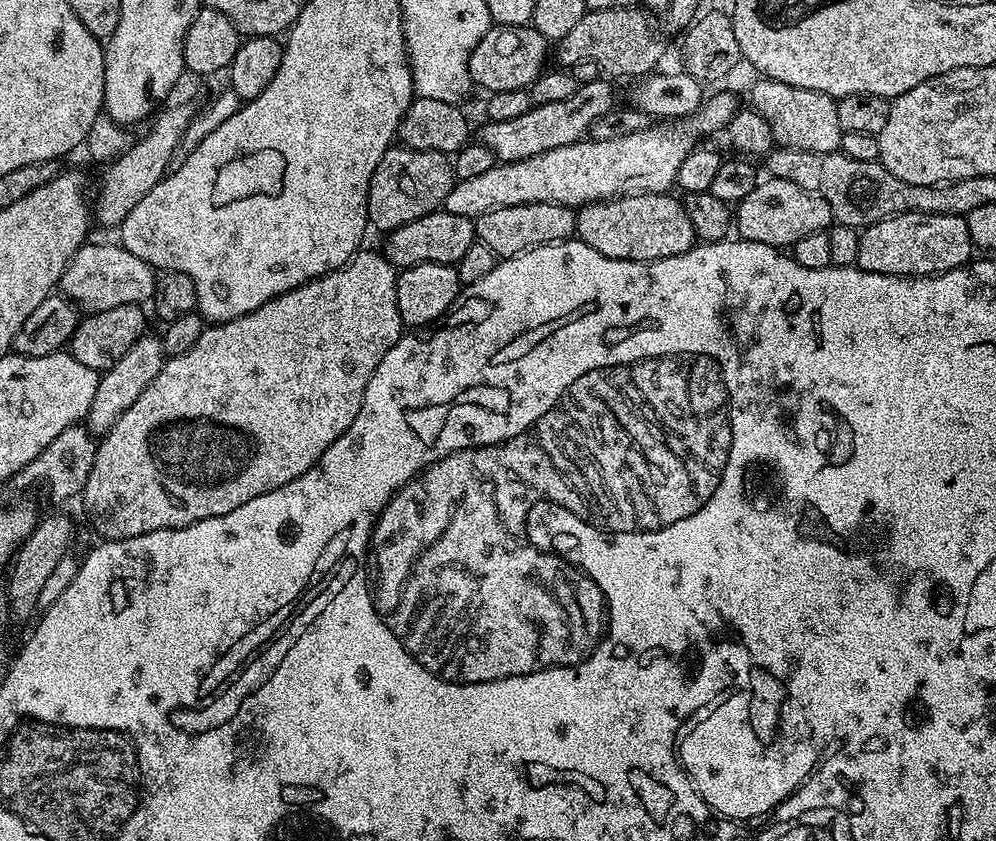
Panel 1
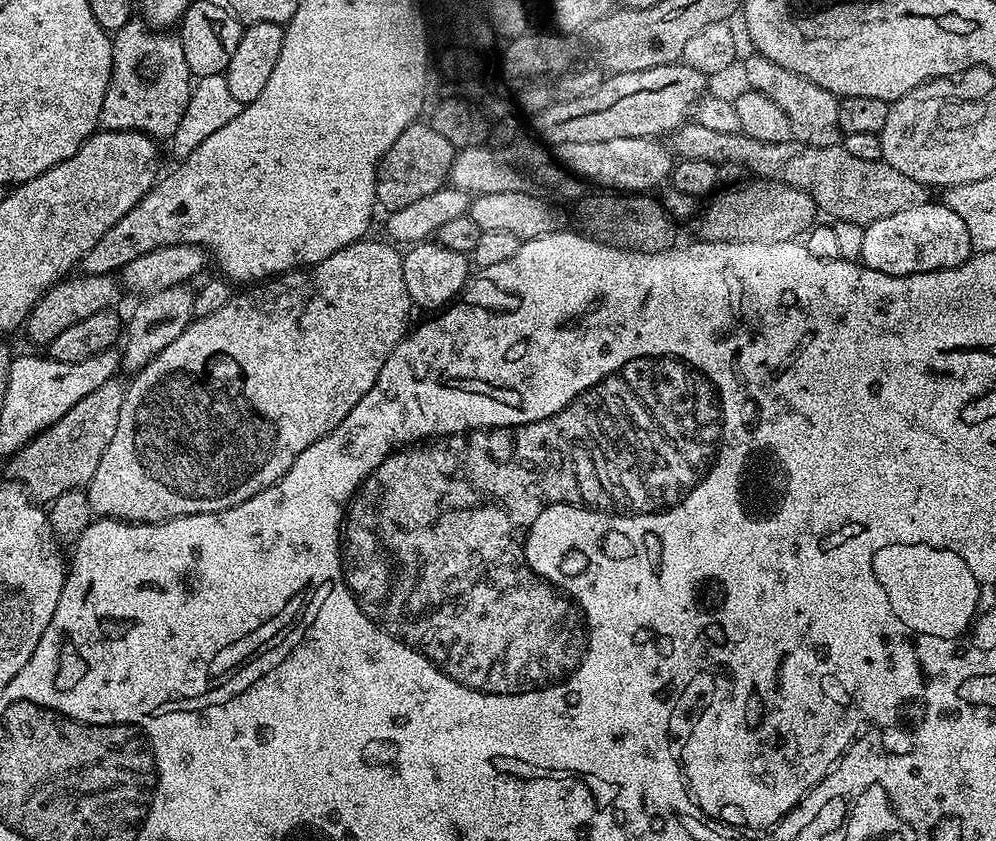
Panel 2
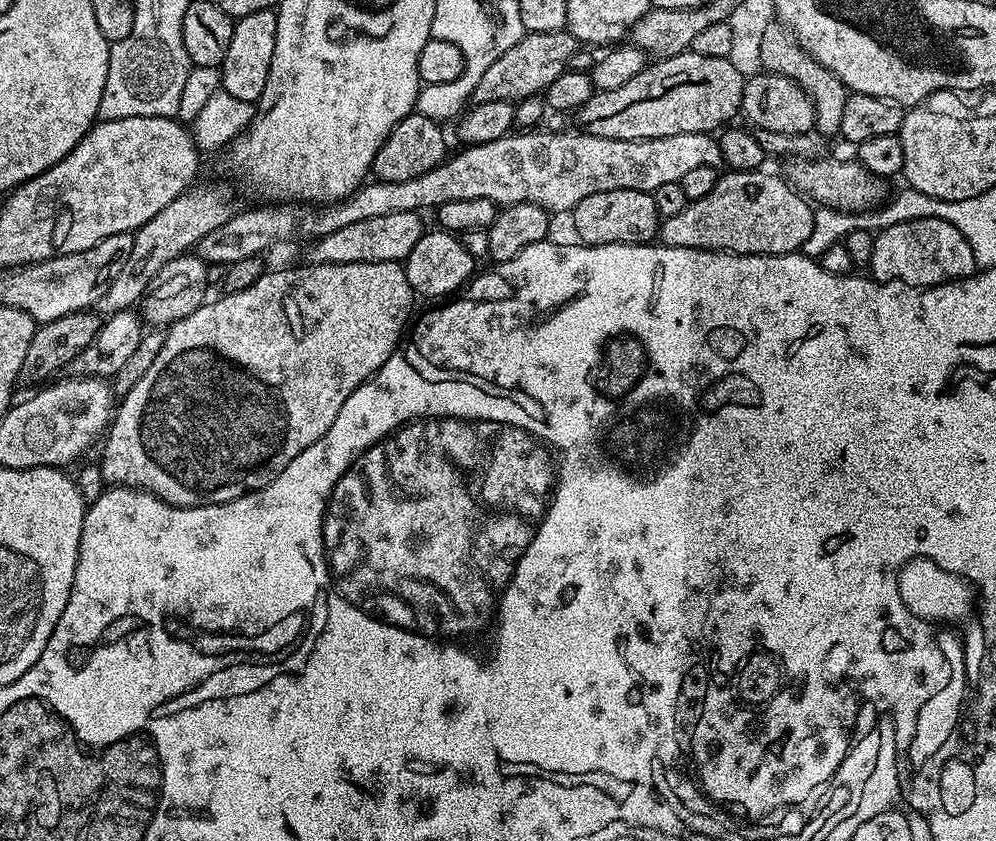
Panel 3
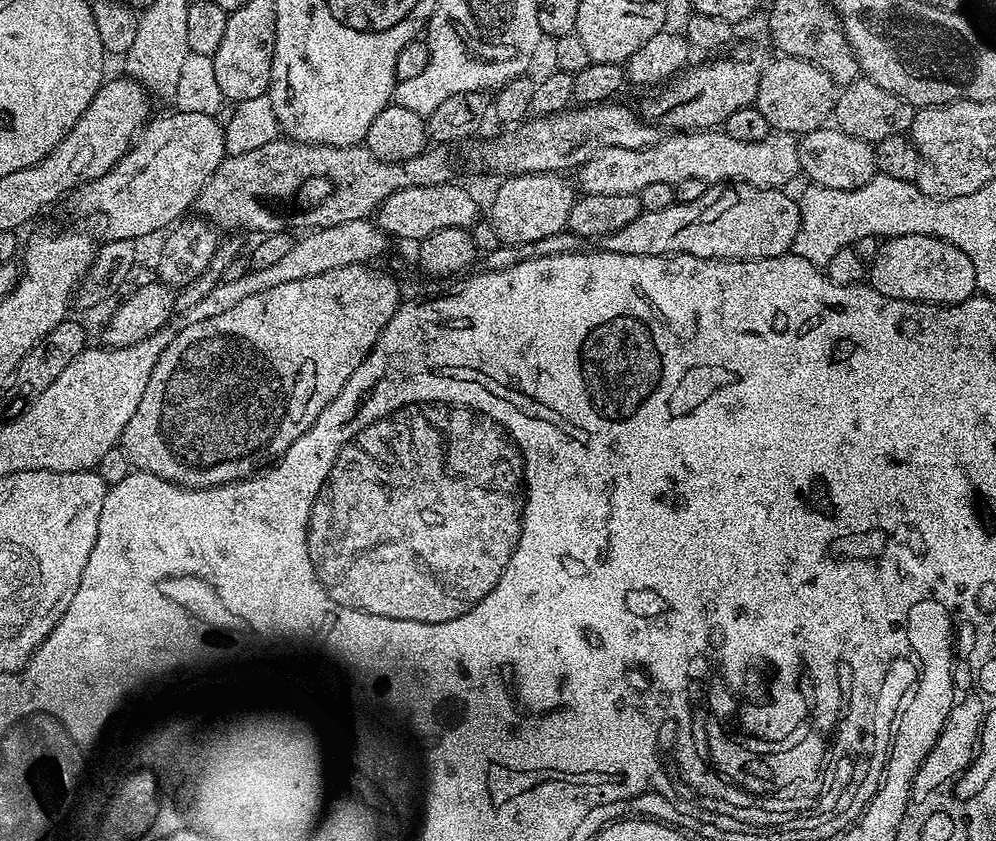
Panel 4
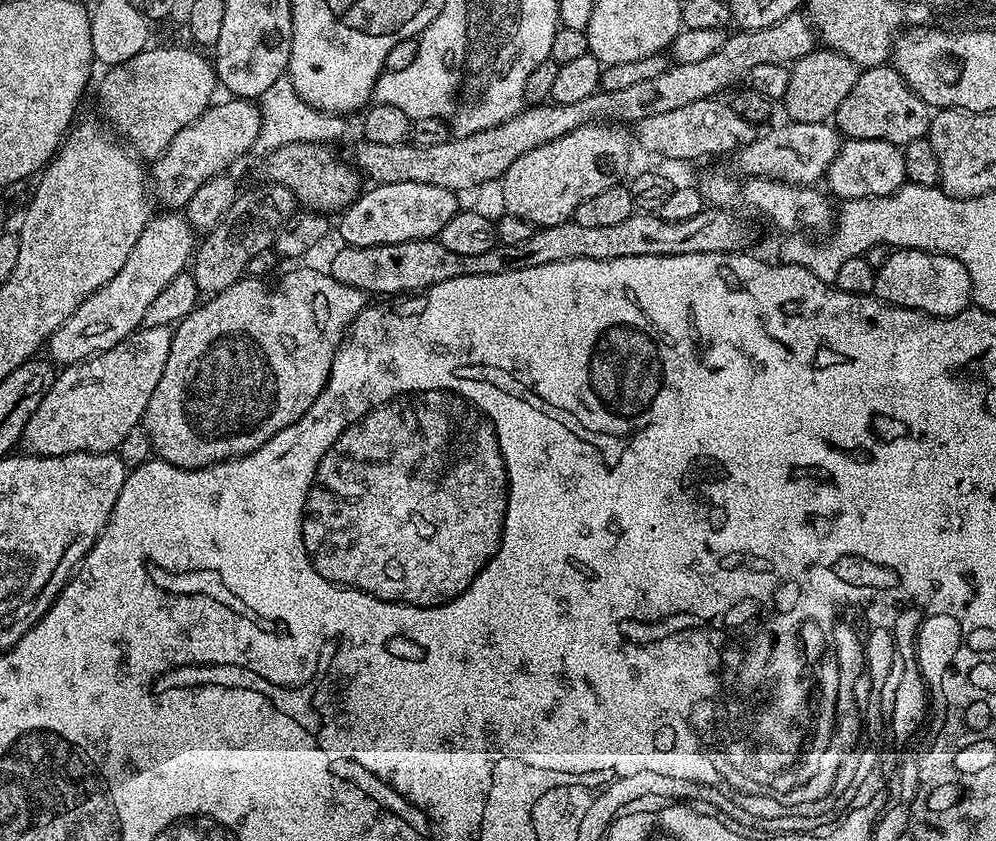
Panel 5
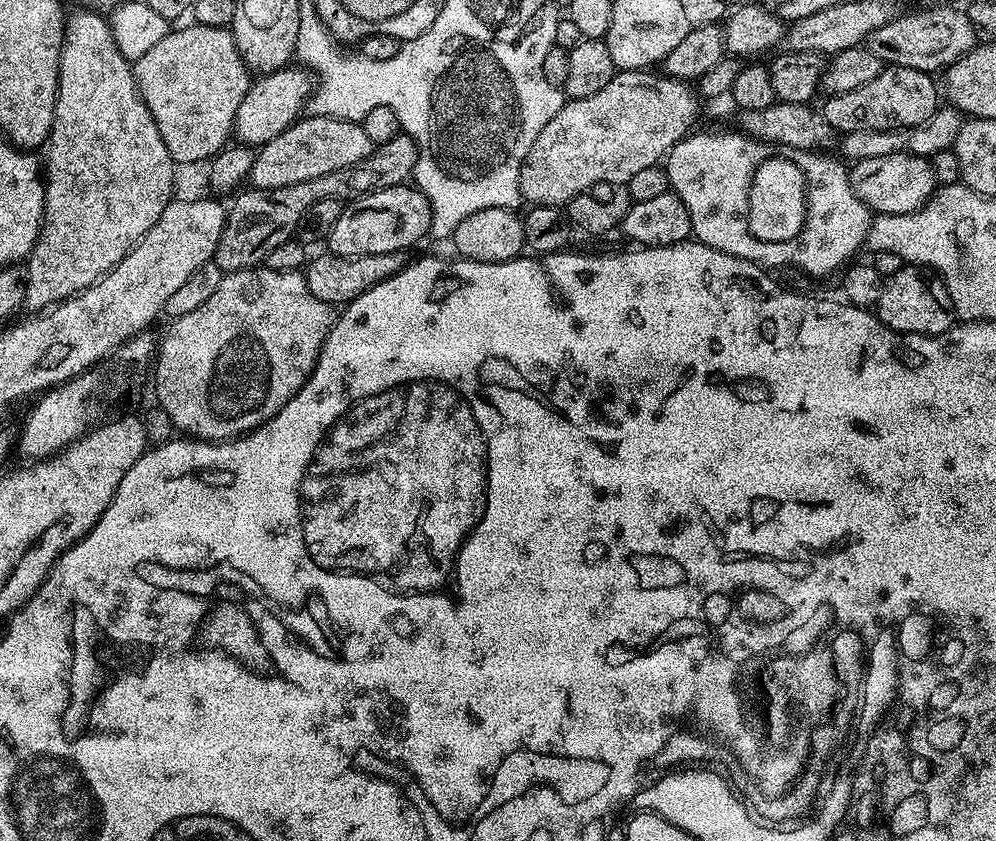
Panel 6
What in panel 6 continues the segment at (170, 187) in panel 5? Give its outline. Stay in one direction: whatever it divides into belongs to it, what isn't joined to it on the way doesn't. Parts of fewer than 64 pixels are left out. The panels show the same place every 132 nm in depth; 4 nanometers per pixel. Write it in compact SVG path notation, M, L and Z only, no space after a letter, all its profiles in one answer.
M289 66L279 68L276 72L269 72L261 75L260 80L249 87L246 98L242 98L242 106L238 106L236 123L234 125L234 136L240 140L239 143L244 146L263 146L278 134L282 134L295 124L303 111L305 102L310 95L310 80L303 71L297 67Z

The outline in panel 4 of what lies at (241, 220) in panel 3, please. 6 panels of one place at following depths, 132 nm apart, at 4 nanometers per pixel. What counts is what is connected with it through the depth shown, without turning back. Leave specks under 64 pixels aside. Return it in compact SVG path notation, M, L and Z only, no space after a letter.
M690 130L669 136L672 136L669 140L668 137L661 139L650 148L602 150L579 169L579 191L589 196L638 194L653 182L680 186L683 180L709 180L720 185L735 182L783 189L788 186L784 184L801 175L797 141L788 134L773 134L762 138L762 142L738 142L738 138L730 138L723 130Z

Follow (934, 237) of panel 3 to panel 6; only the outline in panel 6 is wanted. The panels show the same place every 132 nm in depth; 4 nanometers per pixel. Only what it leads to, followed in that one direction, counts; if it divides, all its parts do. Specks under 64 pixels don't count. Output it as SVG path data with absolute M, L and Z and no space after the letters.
M919 266L902 267L898 270L898 274L887 277L874 311L890 330L913 332L923 336L937 336L948 332L958 320L952 310L952 299L944 281L937 273Z

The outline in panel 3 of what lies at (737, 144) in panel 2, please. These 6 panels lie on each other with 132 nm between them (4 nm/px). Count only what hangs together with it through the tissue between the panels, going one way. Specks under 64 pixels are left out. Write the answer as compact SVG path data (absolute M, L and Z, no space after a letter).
M796 158L788 168L786 179L797 192L809 201L826 208L838 208L842 212L861 213L875 209L885 203L885 181L881 177L870 174L855 159L820 160L821 158Z

